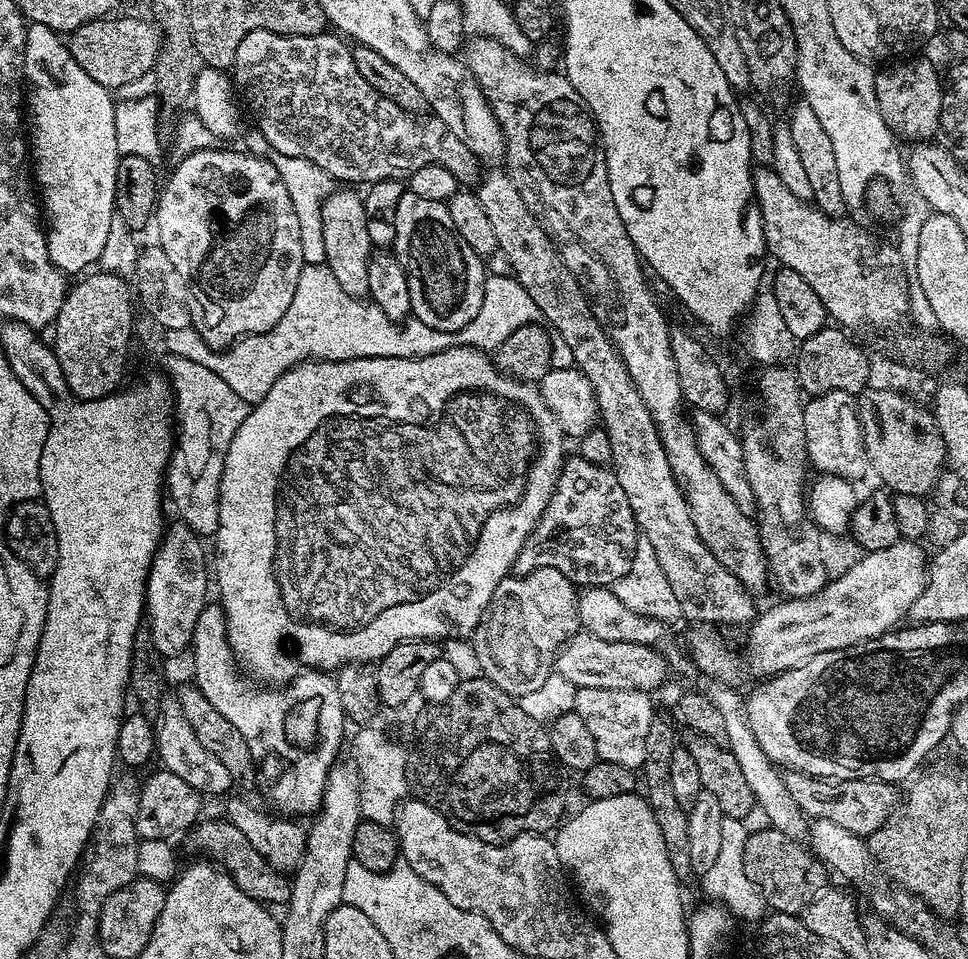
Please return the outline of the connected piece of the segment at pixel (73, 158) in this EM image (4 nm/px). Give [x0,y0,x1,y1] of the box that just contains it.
[24,24,122,273]

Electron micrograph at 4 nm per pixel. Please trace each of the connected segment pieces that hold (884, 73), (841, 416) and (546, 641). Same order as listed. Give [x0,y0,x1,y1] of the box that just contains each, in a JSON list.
[[875,57,942,140],[804,390,869,482],[474,568,581,698]]

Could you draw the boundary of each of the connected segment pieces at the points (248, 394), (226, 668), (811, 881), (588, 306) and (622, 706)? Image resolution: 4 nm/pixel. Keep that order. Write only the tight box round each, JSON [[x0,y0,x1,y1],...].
[[230,264,446,406],[192,603,346,818],[745,826,830,914],[474,171,758,624],[574,688,653,770]]

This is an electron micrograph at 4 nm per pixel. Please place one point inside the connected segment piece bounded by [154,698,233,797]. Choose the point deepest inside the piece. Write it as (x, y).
(177, 746)

